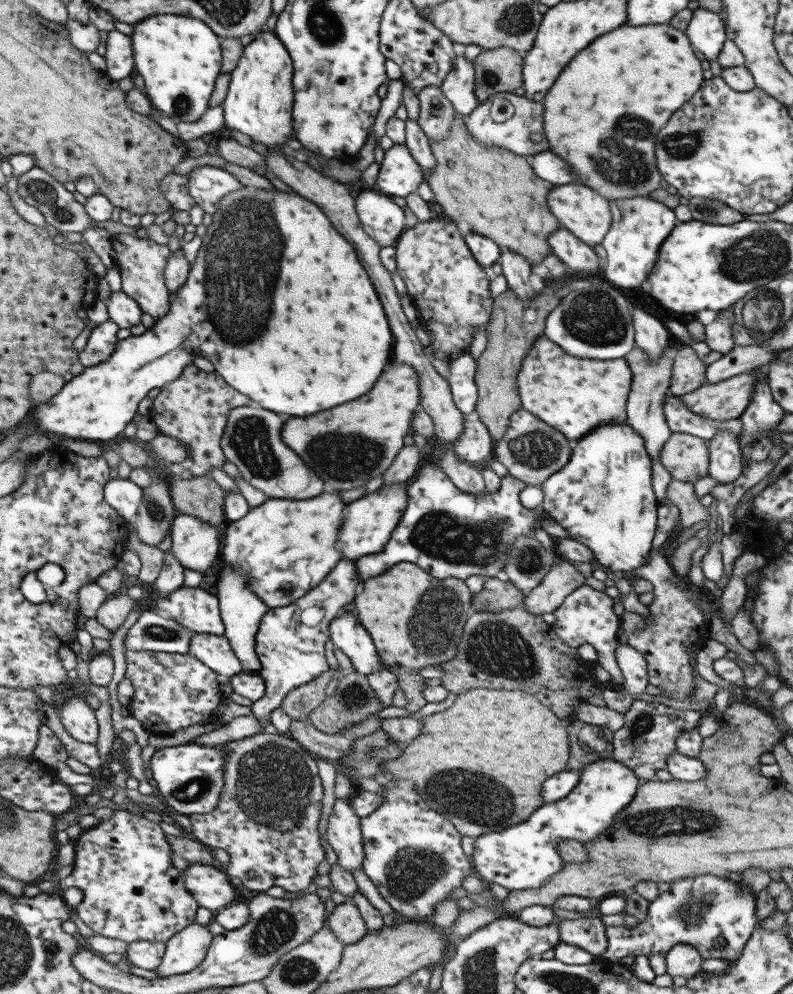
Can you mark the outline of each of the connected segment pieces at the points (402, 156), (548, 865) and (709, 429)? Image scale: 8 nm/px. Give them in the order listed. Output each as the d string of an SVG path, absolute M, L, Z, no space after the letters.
M393 144L383 151L378 175L372 190L394 199L402 199L423 182L422 168L403 144Z
M604 755L597 756L595 761L587 763L579 771L579 782L575 783L575 788L561 801L542 803L541 807L535 809L531 817L524 822L496 833L482 834L474 839L473 853L469 860L476 876L481 878L484 883L492 882L508 891L540 887L552 874L562 869L563 861L559 859L557 849L555 849L561 840L575 840L584 845L585 842L595 840L599 833L611 828L615 814L623 810L636 794L637 775L622 762L617 762Z
M669 391L664 398L664 417L671 433L686 433L709 440L717 433L717 428L725 428L727 433L739 436L743 428L741 420L732 418L728 421L713 421L693 414Z

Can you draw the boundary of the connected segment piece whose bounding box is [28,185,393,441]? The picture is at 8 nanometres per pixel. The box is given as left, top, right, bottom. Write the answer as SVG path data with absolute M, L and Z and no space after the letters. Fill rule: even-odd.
M244 185L240 189L228 192L219 199L215 212L211 214L211 223L206 226L205 235L200 239L201 244L198 248L195 258L191 261L192 265L188 269L188 275L185 282L172 294L169 303L169 310L163 317L155 319L155 324L151 329L145 330L139 336L129 336L125 340L118 341L115 344L115 350L111 352L110 357L105 362L99 362L99 365L84 368L81 375L76 375L63 384L61 390L55 396L52 396L48 402L42 402L31 407L28 416L38 428L38 432L48 434L57 440L69 438L69 440L98 440L107 441L113 439L117 441L125 425L131 421L133 414L137 410L139 400L147 396L151 388L163 388L168 383L175 381L181 371L191 365L197 356L205 358L212 366L214 372L238 393L246 396L251 403L257 402L259 407L271 412L281 412L289 416L309 416L325 408L339 406L347 400L359 398L365 394L377 376L385 370L389 364L389 354L391 354L391 334L387 328L385 312L377 300L377 294L361 268L359 260L355 258L353 247L345 240L329 222L329 219L322 213L322 210L310 200L297 195L295 192L285 193L283 191L268 191L252 186ZM259 256L265 256L261 262L251 262Z

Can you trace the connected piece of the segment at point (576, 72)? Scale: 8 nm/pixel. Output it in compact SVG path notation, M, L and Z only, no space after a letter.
M665 24L619 26L595 38L563 67L559 78L549 88L543 105L543 134L551 152L567 160L577 170L581 184L591 187L606 199L646 196L659 187L661 175L656 169L653 140L663 122L697 92L703 82L700 61L682 30Z

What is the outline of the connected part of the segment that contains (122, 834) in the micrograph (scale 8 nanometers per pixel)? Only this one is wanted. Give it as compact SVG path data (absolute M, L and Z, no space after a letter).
M117 811L109 817L109 820L82 831L72 842L74 860L71 872L65 878L55 881L55 884L59 892L71 886L81 890L83 897L72 908L73 913L95 935L116 938L127 943L137 940L165 942L170 936L193 923L198 904L185 890L181 873L172 866L169 858L171 849L157 824L149 822L143 816Z

